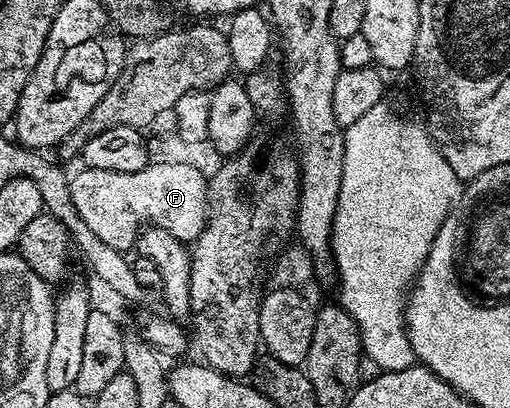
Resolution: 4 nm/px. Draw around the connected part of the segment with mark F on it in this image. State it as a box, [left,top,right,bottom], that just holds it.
[69,160,209,253]

